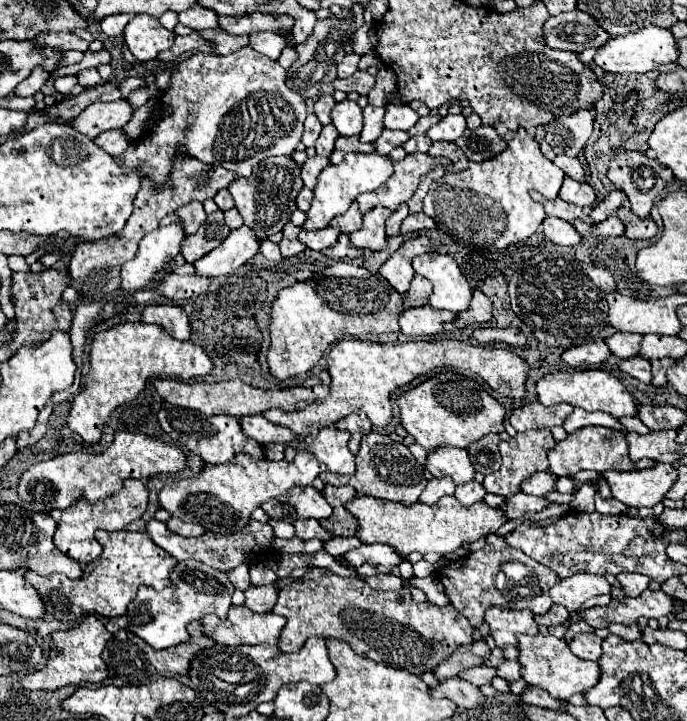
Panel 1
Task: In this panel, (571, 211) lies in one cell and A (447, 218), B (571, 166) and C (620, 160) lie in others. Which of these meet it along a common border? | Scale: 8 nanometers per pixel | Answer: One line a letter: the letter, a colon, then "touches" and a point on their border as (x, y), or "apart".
A: touches (535, 200)
B: apart
C: apart

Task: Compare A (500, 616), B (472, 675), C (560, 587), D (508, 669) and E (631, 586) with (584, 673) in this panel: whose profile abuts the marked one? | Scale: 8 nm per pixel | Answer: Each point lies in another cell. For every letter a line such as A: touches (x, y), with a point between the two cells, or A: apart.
A: touches (524, 633)
B: apart
C: apart
D: touches (519, 667)
E: apart

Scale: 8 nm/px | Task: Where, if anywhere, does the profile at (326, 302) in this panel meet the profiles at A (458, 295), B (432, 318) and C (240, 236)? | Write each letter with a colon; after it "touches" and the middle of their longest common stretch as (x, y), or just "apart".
A: touches (430, 285)
B: touches (407, 309)
C: apart

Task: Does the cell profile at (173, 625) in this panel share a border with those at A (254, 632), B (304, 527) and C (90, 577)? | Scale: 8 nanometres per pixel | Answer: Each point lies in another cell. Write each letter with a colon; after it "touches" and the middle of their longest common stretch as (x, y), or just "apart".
A: touches (217, 614)
B: apart
C: touches (148, 586)

